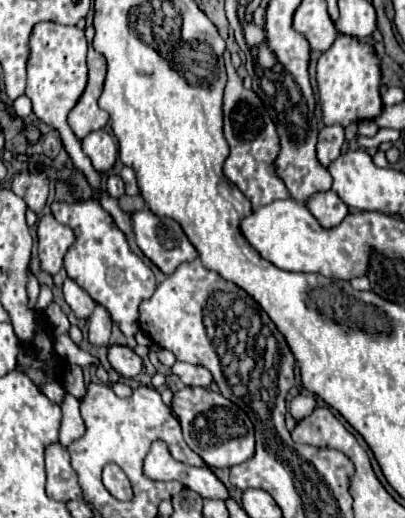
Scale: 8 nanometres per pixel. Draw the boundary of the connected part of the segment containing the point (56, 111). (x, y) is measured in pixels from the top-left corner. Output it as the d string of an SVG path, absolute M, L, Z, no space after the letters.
M42 22L32 32L30 46L32 46L32 58L28 60L26 96L32 100L32 110L34 110L36 118L46 122L48 126L52 126L52 128L56 128L60 132L62 144L66 148L72 164L84 174L86 182L90 184L90 188L94 192L94 198L102 204L102 208L106 212L110 212L110 216L114 218L118 228L124 234L128 234L130 232L130 214L122 212L114 198L102 194L102 190L100 190L100 174L94 170L90 158L82 152L80 140L72 134L72 130L70 130L70 126L66 122L68 112L76 106L78 98L82 96L82 92L86 88L86 80L88 80L88 70L86 70L86 36L84 36L84 30L80 30L76 26L62 26L62 24L54 24L54 22Z

